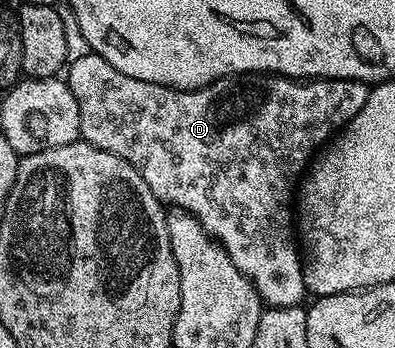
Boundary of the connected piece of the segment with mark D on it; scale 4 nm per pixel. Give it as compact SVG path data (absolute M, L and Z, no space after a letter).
M92 53L73 59L68 64L67 82L79 105L81 139L84 142L95 145L107 153L115 153L115 157L123 157L123 161L131 164L143 177L143 181L147 181L151 193L155 193L155 197L161 200L162 204L194 215L199 225L203 225L205 232L225 248L227 257L231 257L231 261L235 261L240 271L253 282L253 288L259 293L261 302L266 308L302 306L301 298L306 298L307 292L303 281L299 243L295 238L295 196L298 194L303 172L308 168L315 152L324 148L330 142L331 137L344 129L355 117L355 113L359 113L359 109L363 109L363 101L367 101L371 90L370 84L354 79L306 79L302 81L289 79L286 75L250 73L235 75L227 79L215 79L210 86L200 87L197 91L178 91L176 87L164 87L151 81L135 81L135 77L127 77L127 73L119 73L115 65L111 65L103 57Z

